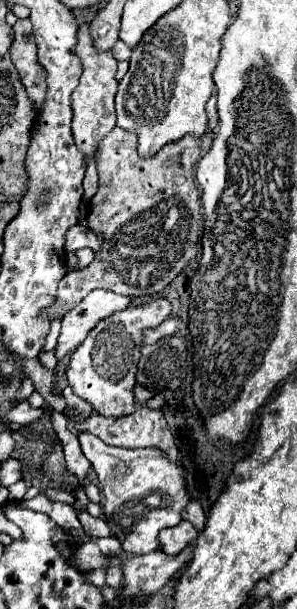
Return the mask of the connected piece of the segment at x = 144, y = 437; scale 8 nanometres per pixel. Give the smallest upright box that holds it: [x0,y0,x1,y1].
[68,405,176,459]

